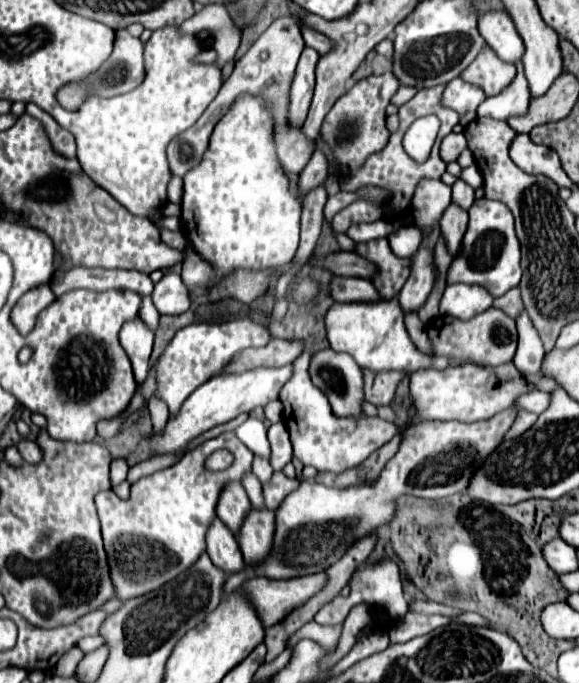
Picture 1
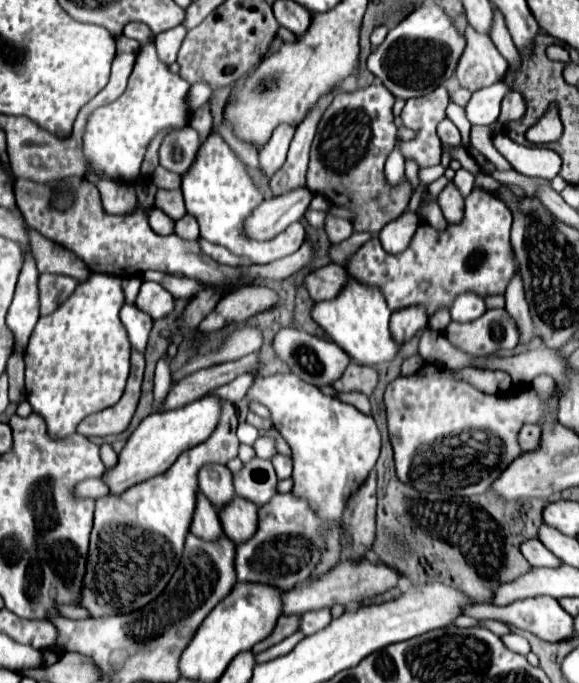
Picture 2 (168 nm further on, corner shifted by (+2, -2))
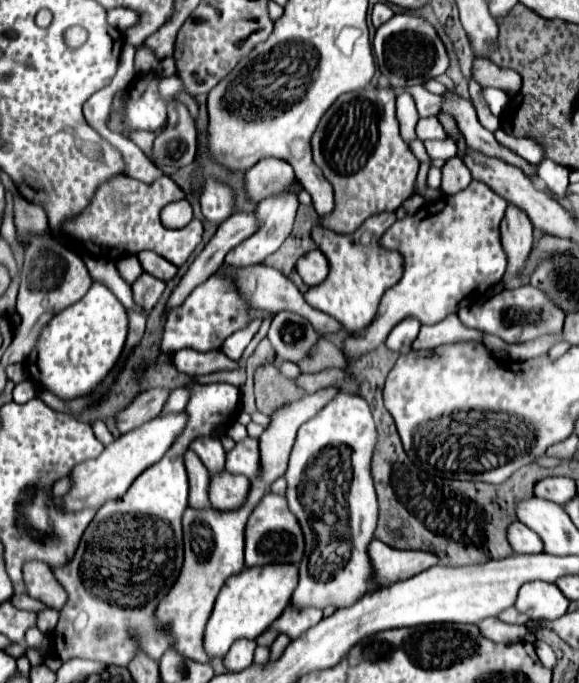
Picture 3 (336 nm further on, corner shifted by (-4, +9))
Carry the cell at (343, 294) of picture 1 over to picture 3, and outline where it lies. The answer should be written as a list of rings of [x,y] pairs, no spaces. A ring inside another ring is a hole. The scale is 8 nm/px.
[[[315,249],[315,251],[309,251],[307,255],[303,255],[299,261],[297,261],[297,273],[301,275],[301,279],[311,287],[311,285],[319,285],[321,281],[325,281],[327,273],[329,273],[329,265],[327,265],[327,259],[325,255]]]

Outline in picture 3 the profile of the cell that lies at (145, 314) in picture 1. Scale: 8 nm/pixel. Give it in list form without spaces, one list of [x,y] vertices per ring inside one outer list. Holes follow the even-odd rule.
[[[129,255],[129,257],[123,257],[121,261],[117,261],[117,271],[129,285],[143,273],[137,255]]]

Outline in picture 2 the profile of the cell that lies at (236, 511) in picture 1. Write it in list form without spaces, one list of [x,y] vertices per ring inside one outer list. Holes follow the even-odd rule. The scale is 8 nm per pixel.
[[[209,464],[199,472],[199,490],[211,500],[217,510],[221,510],[235,498],[233,474],[227,466]]]

